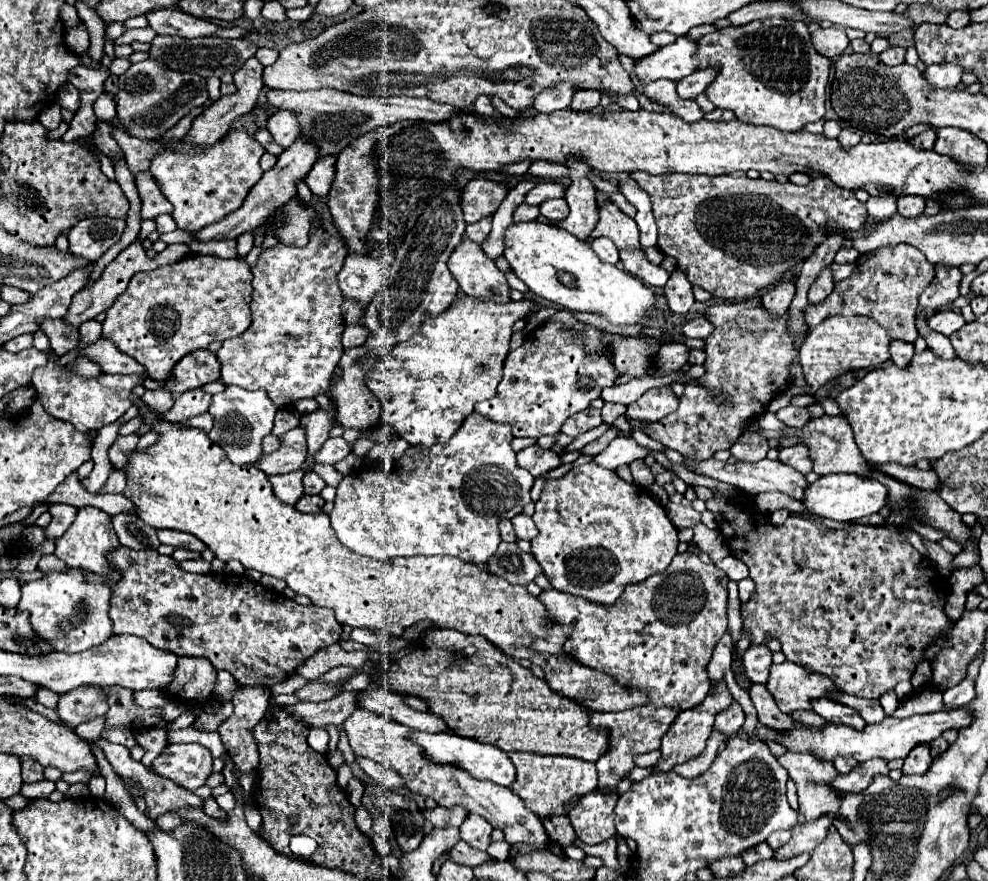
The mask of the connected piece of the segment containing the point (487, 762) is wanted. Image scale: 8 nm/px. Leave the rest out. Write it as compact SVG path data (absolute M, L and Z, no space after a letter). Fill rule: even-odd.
M412 729L410 739L416 741L424 749L424 757L430 759L432 763L436 763L436 765L456 765L456 767L468 771L472 777L476 777L480 781L494 781L496 785L510 787L514 777L516 777L514 765L510 763L508 755L502 749L498 749L494 745L480 743L472 737L462 737L462 735L456 735L452 731L448 731L448 733L446 731L442 731L442 733L424 733L424 731Z

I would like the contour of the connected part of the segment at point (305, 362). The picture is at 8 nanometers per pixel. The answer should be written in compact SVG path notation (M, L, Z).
M312 237L306 247L276 245L274 249L262 251L258 263L252 267L252 325L238 337L222 343L216 353L222 365L222 383L238 385L244 389L266 389L278 409L292 407L296 399L316 397L328 391L334 367L344 351L340 339L344 321L340 319L340 287L336 273L348 255L344 243L338 237Z

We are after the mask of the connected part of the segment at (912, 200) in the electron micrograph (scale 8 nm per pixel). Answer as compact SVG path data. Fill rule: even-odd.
M904 195L898 199L898 213L902 217L918 217L922 215L926 205L924 197L912 197L912 195Z

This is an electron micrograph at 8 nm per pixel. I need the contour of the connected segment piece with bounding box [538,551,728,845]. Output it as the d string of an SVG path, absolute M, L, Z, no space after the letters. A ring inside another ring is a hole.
M678 553L674 561L670 563L668 571L662 575L652 575L646 581L632 583L624 589L624 593L612 603L612 605L600 605L586 601L584 597L560 593L556 589L542 591L538 595L540 603L548 609L554 623L564 625L570 629L570 635L566 637L560 653L576 659L578 663L598 669L614 677L618 683L640 689L648 695L646 705L638 705L634 709L622 711L622 713L592 713L590 715L590 727L592 729L606 729L608 731L608 751L600 755L596 761L598 769L598 787L586 795L580 797L580 801L574 805L574 809L568 813L568 819L578 835L578 839L586 845L596 845L602 841L608 841L616 835L614 827L614 805L616 805L616 791L606 791L616 787L624 775L628 775L636 767L636 757L650 753L654 749L660 749L660 739L670 729L672 721L682 713L684 709L692 709L704 701L704 695L710 691L710 679L706 673L706 665L712 657L712 649L716 641L724 635L728 629L728 593L726 593L726 573L718 569L714 563L702 563L696 553Z

